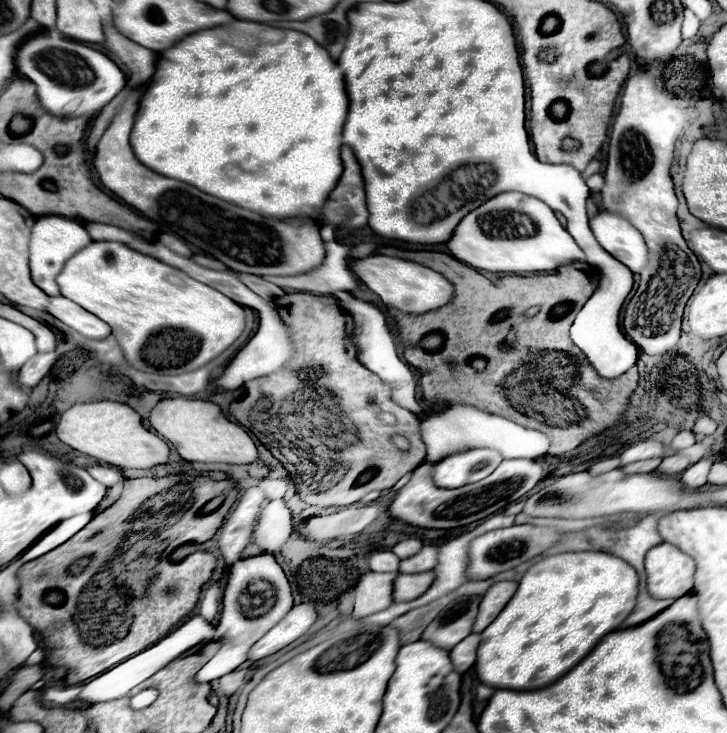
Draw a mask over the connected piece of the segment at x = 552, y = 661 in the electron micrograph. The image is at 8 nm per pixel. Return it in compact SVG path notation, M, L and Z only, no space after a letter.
M564 552L532 564L512 600L480 634L474 670L490 688L538 690L574 668L636 606L638 574L608 552Z

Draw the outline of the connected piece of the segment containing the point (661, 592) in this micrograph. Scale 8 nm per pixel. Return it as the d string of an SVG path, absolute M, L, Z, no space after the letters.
M658 544L646 554L648 592L652 598L680 598L692 590L696 562L672 544Z

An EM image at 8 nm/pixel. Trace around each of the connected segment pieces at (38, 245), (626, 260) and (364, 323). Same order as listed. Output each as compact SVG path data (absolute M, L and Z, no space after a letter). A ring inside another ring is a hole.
M40 216L32 226L32 240L30 240L30 272L32 280L38 288L42 288L48 296L58 296L56 276L64 268L66 260L70 260L76 252L86 248L92 242L88 230L82 222L66 218L66 216Z
M598 210L598 214L590 218L590 230L598 244L632 272L640 272L646 266L648 248L644 238L624 216Z
M352 298L350 302L340 302L340 306L352 316L354 320L354 334L352 334L352 342L356 346L356 352L358 352L358 360L368 368L372 370L374 374L378 374L384 382L390 384L392 388L392 396L394 400L404 406L406 410L414 412L414 414L420 414L422 408L420 404L416 402L414 398L414 376L410 372L410 368L398 358L398 352L396 352L396 344L394 344L394 338L388 330L388 324L386 324L386 318L384 314L380 312L378 306L370 304L370 302L364 302L364 300L358 300L358 298Z

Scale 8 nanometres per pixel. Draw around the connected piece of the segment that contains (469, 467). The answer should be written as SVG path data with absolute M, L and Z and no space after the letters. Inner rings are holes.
M468 450L438 462L432 470L432 478L438 488L460 488L486 478L500 462L502 456L496 450Z

